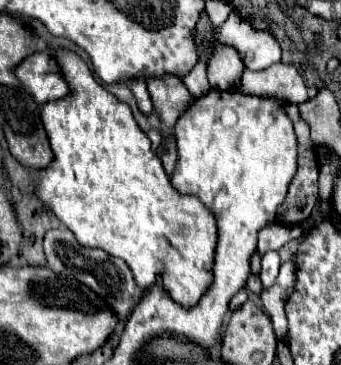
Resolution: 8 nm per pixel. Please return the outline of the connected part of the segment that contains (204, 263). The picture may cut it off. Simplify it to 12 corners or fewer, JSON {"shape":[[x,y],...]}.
{"shape":[[57,51],[39,199],[191,309],[217,223],[129,105]]}

